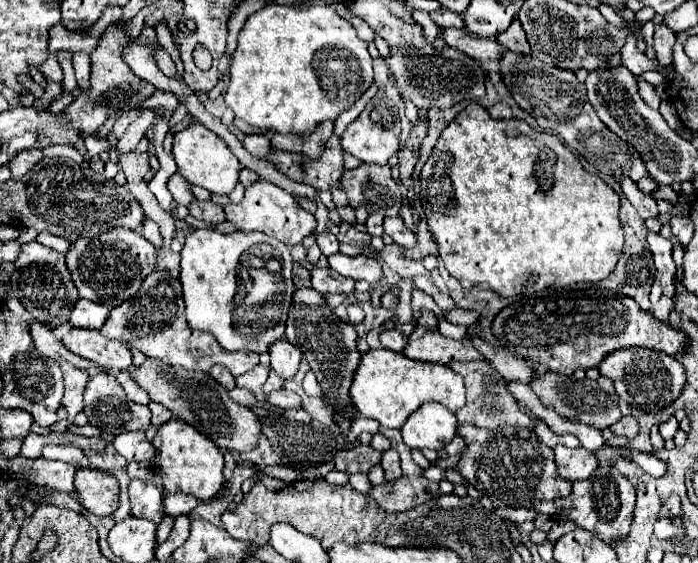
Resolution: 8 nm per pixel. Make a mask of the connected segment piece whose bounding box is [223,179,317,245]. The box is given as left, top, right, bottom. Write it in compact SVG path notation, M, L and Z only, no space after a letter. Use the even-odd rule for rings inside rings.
M259 179L257 183L253 183L251 187L245 189L245 197L241 203L233 205L225 205L223 207L227 213L227 219L233 221L237 225L239 231L263 231L279 241L283 241L285 245L299 245L307 235L315 233L317 221L311 213L307 213L293 195L289 195L287 191L283 191L281 187Z

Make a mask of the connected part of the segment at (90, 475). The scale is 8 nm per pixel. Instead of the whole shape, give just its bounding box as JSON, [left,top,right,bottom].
[75,467,119,517]

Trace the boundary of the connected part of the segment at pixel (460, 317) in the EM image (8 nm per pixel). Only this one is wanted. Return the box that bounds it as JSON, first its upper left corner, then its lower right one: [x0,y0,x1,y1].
[445,309,479,327]

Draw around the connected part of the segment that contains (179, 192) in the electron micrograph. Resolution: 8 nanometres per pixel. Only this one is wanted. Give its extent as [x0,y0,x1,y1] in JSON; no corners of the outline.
[167,173,195,207]

